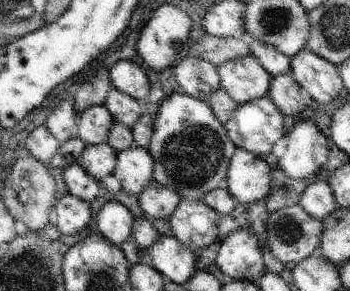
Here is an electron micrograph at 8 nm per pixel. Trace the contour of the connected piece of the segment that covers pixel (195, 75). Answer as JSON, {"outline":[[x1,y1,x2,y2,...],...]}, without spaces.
{"outline":[[185,55,183,60,175,65,174,73,181,91,208,104,213,93,220,87,217,68,194,56]]}

